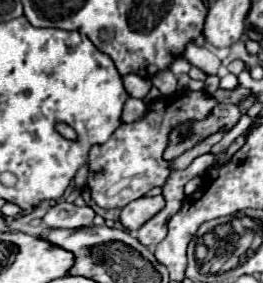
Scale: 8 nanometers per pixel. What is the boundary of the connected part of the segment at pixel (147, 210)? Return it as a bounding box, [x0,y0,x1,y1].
[119,196,165,232]

